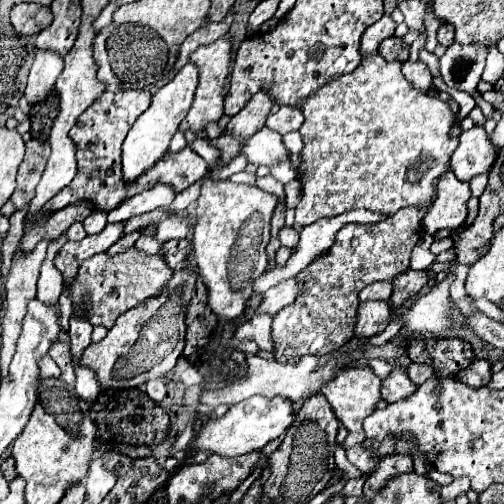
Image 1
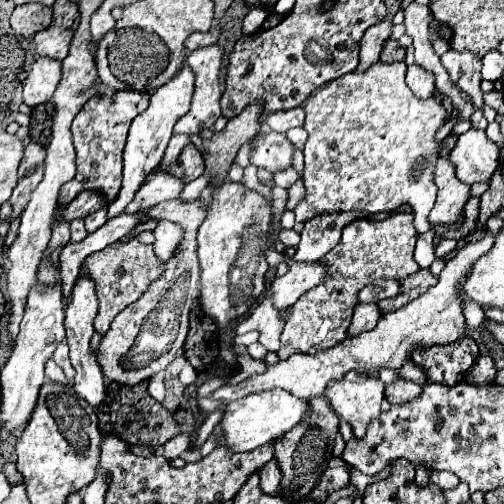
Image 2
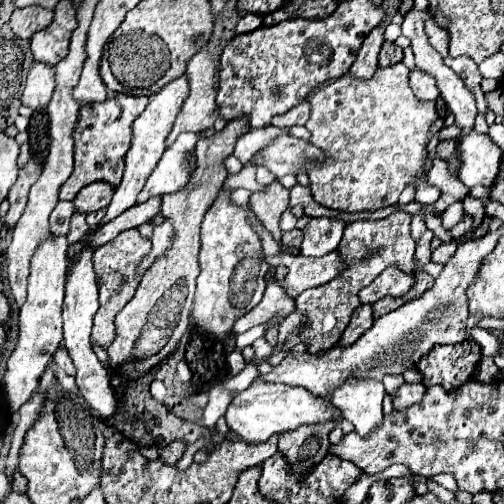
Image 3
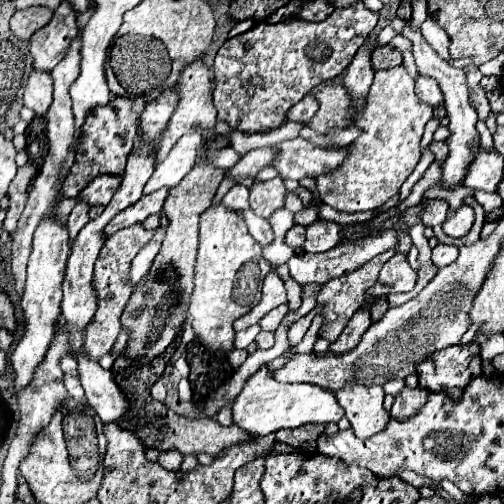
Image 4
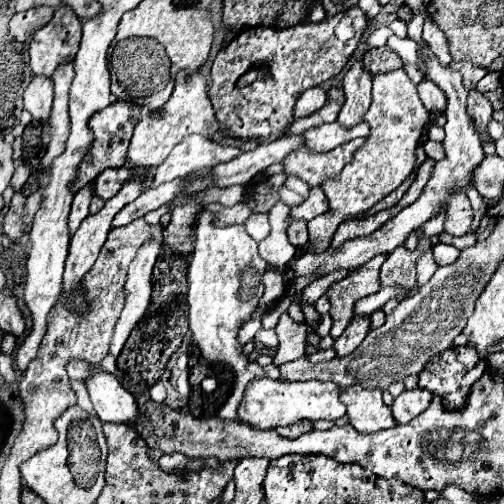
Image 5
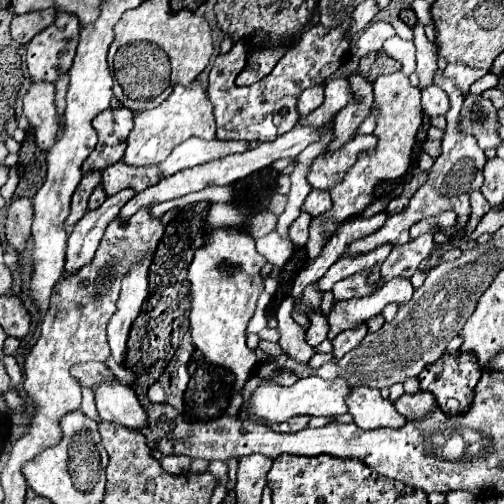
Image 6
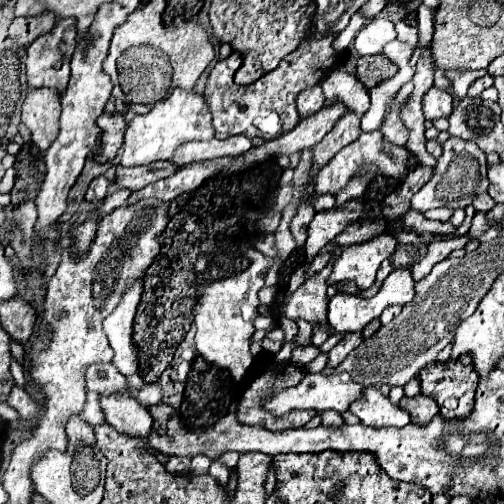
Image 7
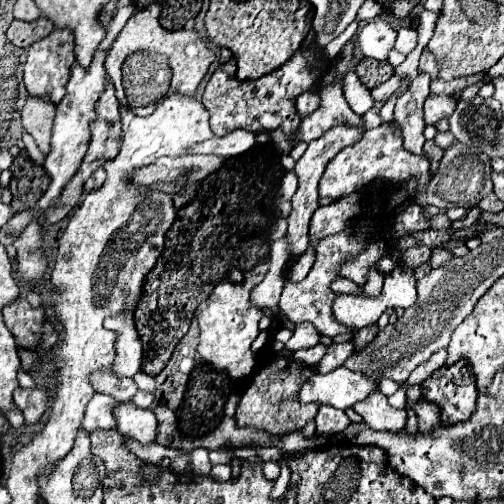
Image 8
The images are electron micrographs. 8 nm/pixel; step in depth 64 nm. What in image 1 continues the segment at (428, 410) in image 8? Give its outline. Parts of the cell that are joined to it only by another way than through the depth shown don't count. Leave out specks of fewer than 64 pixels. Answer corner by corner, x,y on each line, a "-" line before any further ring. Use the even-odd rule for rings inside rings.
396,366
388,374
388,378
382,380
380,394
386,402
396,402
396,400
412,396
414,390
416,390
416,384
408,378
408,370
404,366

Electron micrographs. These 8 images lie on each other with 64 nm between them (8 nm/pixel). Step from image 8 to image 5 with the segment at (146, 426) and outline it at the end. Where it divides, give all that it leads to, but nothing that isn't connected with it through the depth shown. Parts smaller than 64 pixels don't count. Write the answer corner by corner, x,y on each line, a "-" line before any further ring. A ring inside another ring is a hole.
94,370
86,378
86,388
94,410
102,422
130,422
136,420
138,408
134,396
118,382
118,378
104,370

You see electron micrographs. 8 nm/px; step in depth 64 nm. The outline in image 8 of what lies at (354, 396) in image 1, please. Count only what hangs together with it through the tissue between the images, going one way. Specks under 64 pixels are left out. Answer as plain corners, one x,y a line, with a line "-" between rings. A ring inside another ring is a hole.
378,390
370,392
366,400
354,404
352,408
362,416
362,420
370,428
376,428
376,430
394,430
394,432
402,430
408,418
406,410
392,408
388,404
388,398

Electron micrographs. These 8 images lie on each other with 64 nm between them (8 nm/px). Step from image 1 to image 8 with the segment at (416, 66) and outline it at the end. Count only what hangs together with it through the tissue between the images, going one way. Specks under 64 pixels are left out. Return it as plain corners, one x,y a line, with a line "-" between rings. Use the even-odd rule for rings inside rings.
430,94
424,102
424,120
426,124
436,124
442,118
448,118
456,108
456,98
446,94

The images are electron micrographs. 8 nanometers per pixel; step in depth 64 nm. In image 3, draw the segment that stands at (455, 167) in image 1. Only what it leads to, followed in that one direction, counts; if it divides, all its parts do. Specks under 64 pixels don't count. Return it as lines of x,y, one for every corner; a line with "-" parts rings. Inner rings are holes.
470,132
460,138
458,148
460,168
458,178
468,186
492,186
500,168
502,150
488,138
488,134

